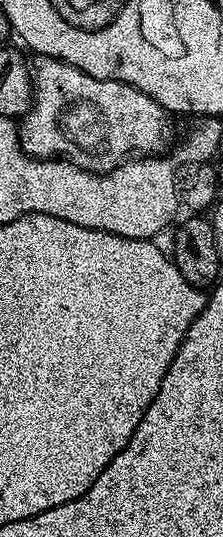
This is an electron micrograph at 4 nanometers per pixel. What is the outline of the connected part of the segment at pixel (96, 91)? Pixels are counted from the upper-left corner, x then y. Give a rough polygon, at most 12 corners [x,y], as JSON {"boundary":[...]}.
{"boundary":[[36,56],[28,157],[90,173],[163,155],[167,110],[137,87]]}

